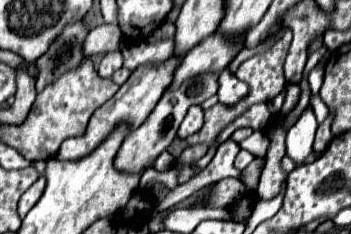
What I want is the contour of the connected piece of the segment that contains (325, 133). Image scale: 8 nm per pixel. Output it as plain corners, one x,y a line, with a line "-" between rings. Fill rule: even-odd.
329,114
327,120
319,124
319,128
317,128
317,136
315,136
315,144
313,144
313,152
323,152
323,150
327,148
327,144
333,140
333,134
331,134
331,122
333,122
333,114

